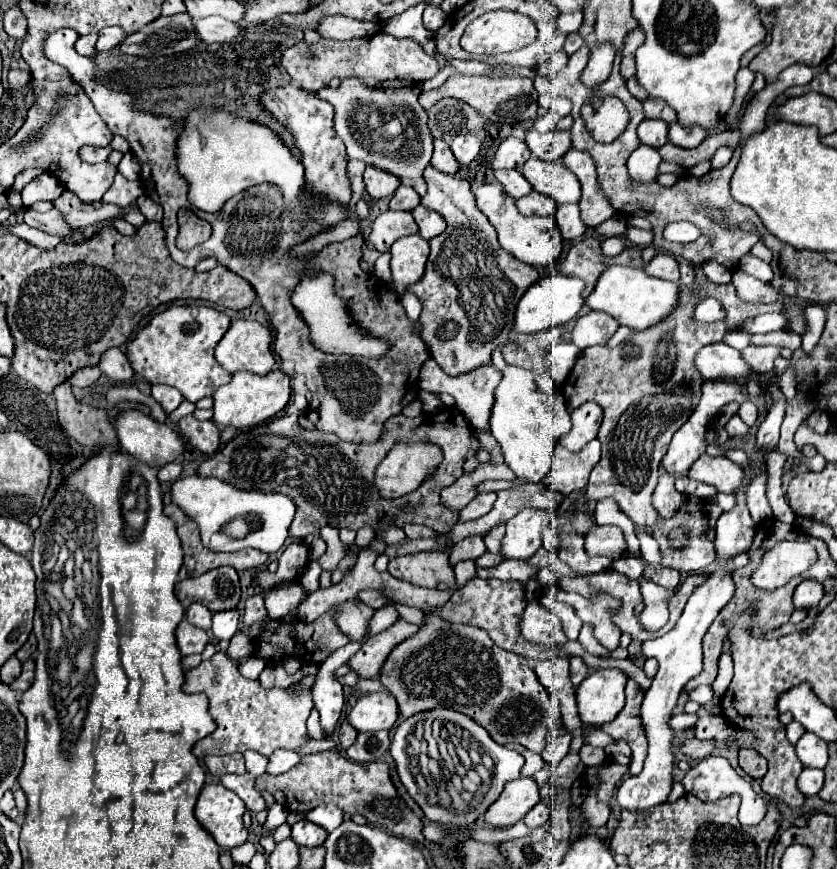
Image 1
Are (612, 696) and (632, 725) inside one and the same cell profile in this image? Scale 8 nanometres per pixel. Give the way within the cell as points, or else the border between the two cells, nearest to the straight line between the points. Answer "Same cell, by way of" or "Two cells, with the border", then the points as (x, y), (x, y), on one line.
Two cells, with the border (585, 727), (589, 725), (604, 725), (618, 716), (622, 711), (623, 705), (625, 705), (625, 689), (629, 678)

